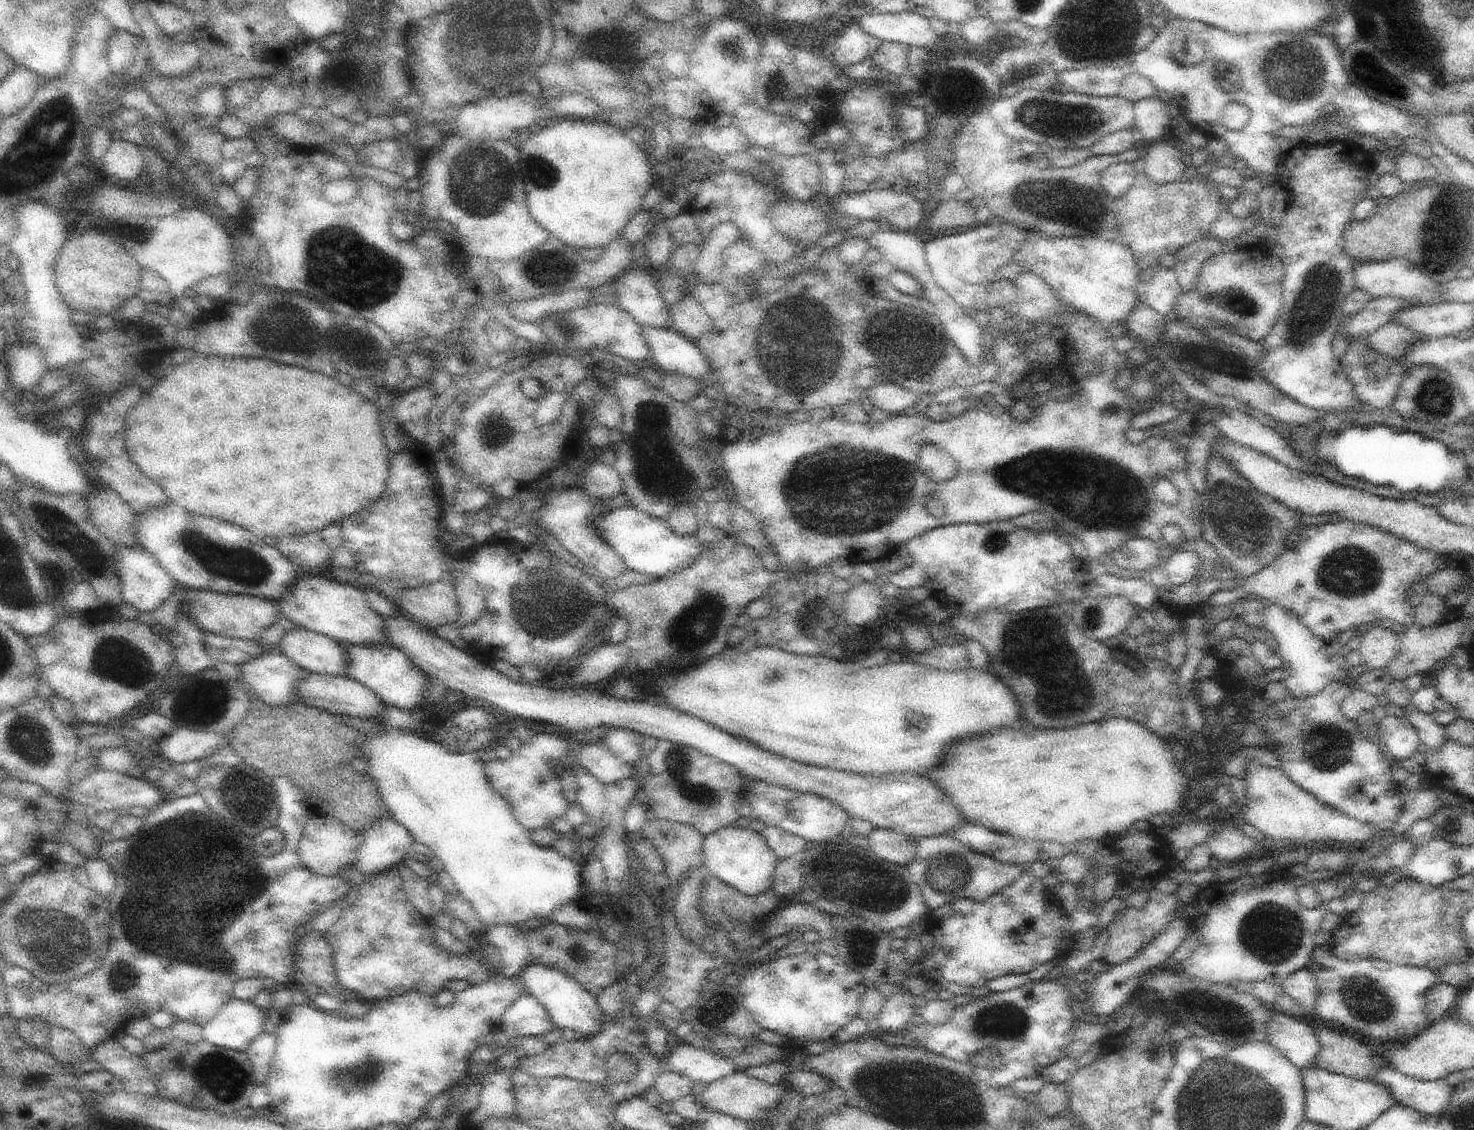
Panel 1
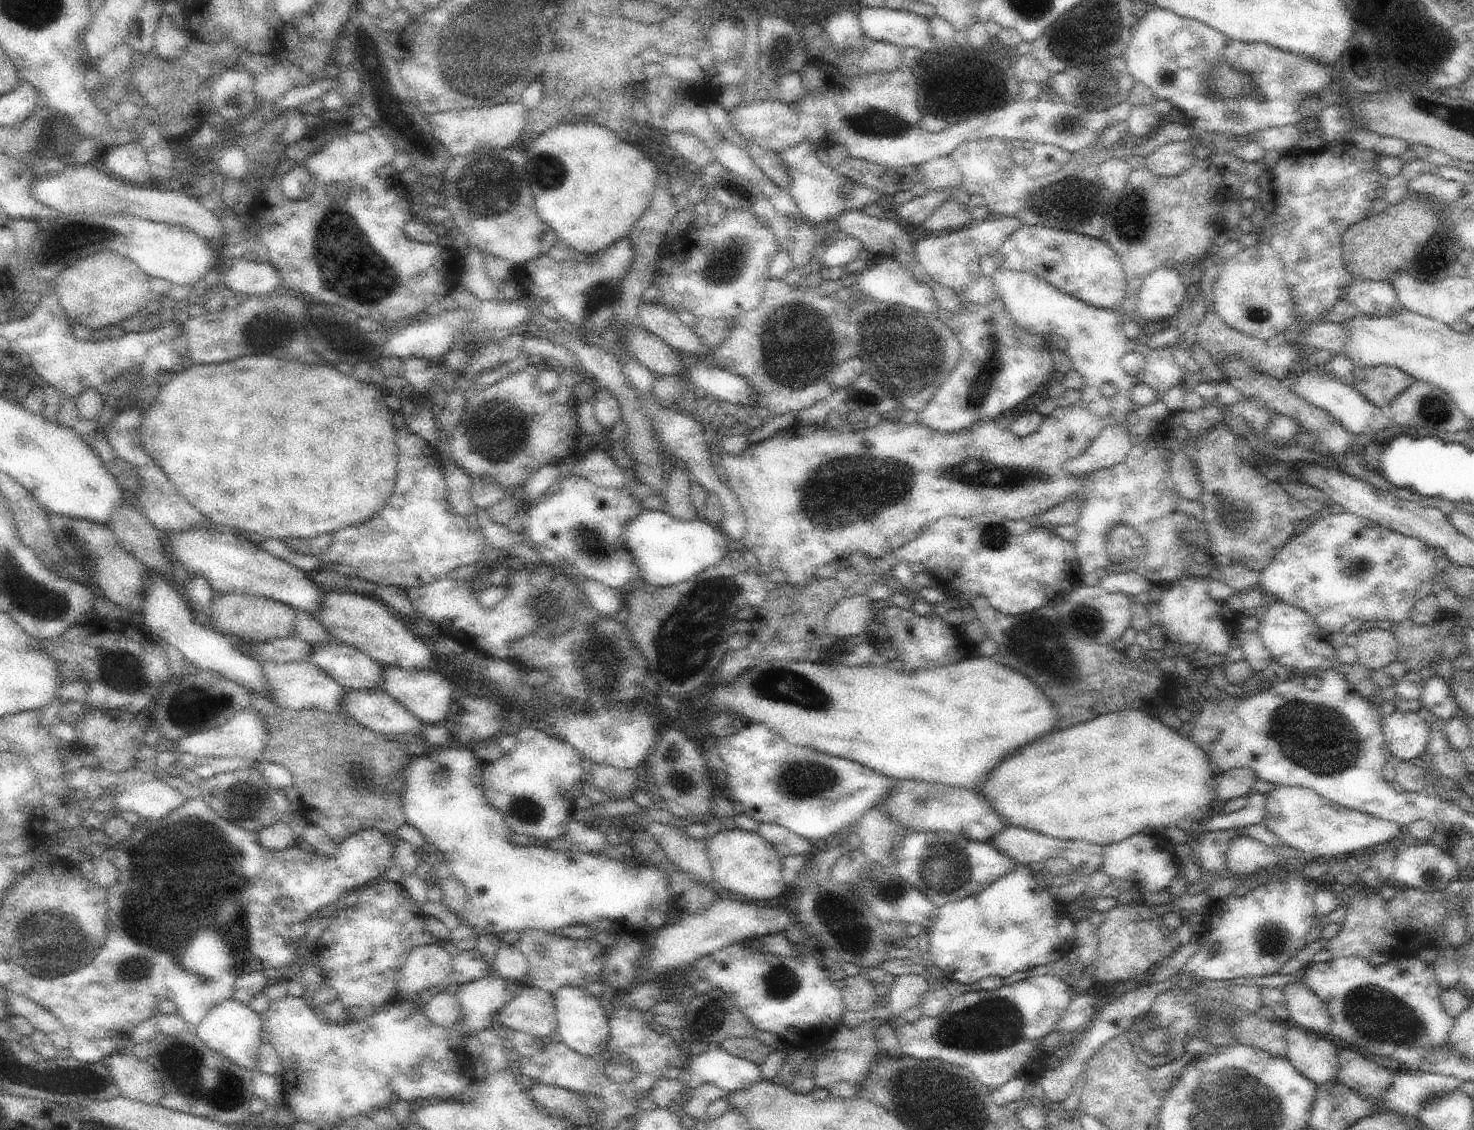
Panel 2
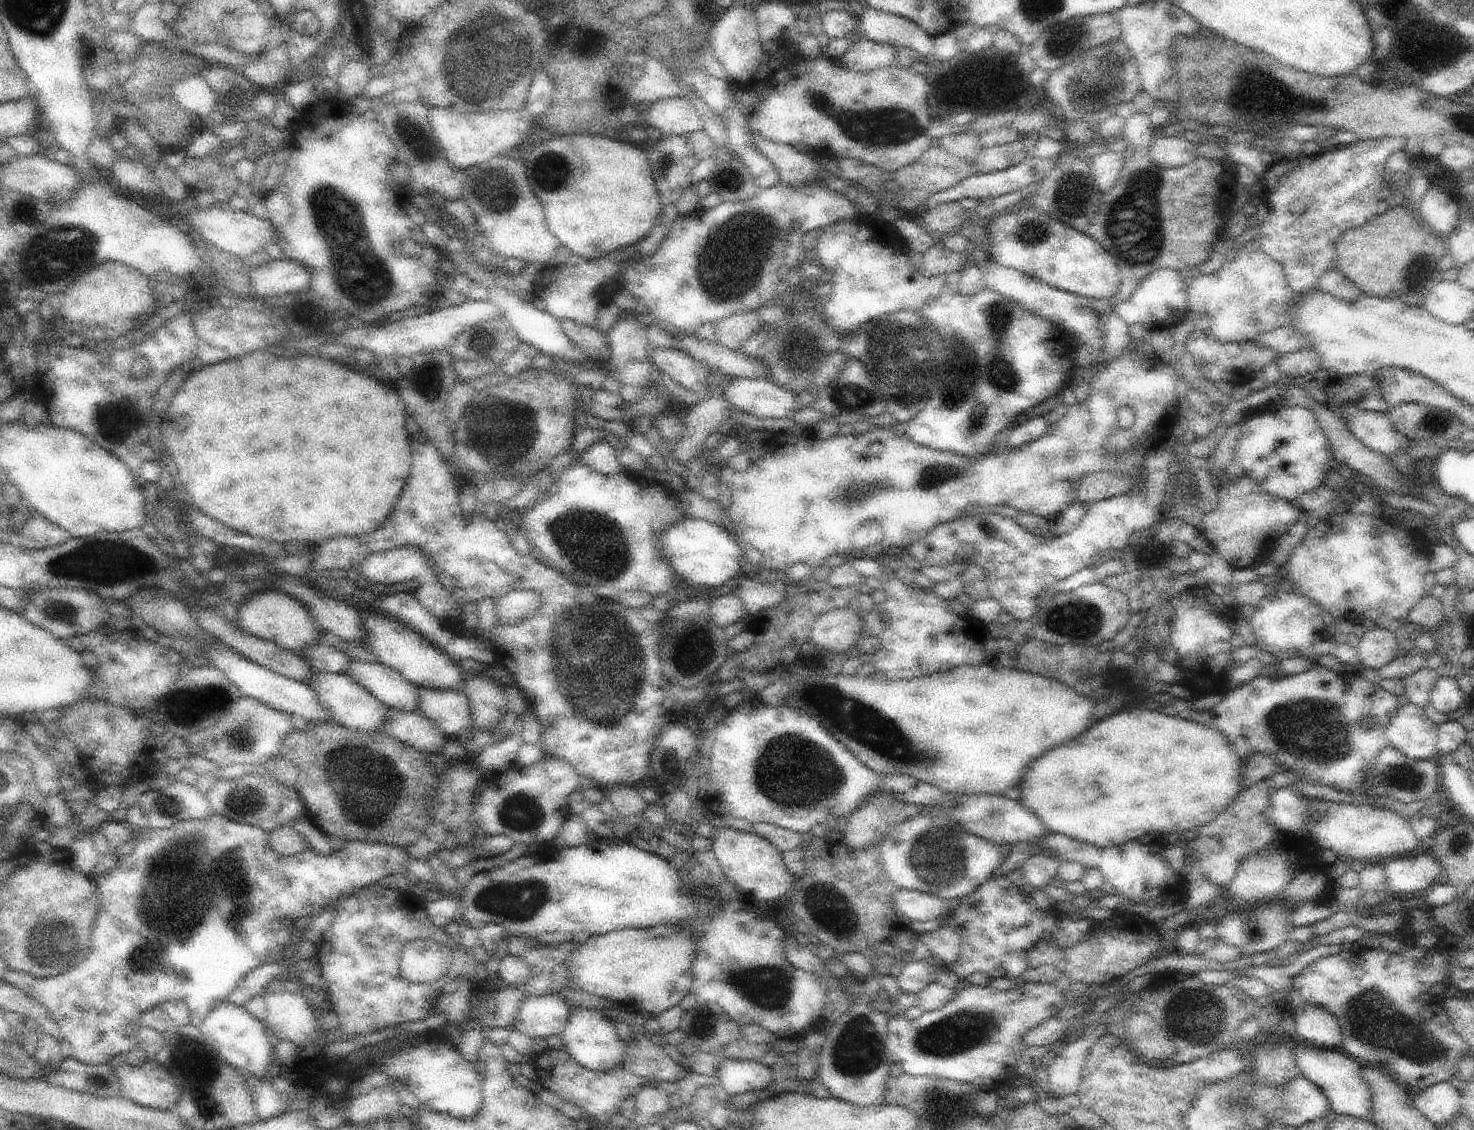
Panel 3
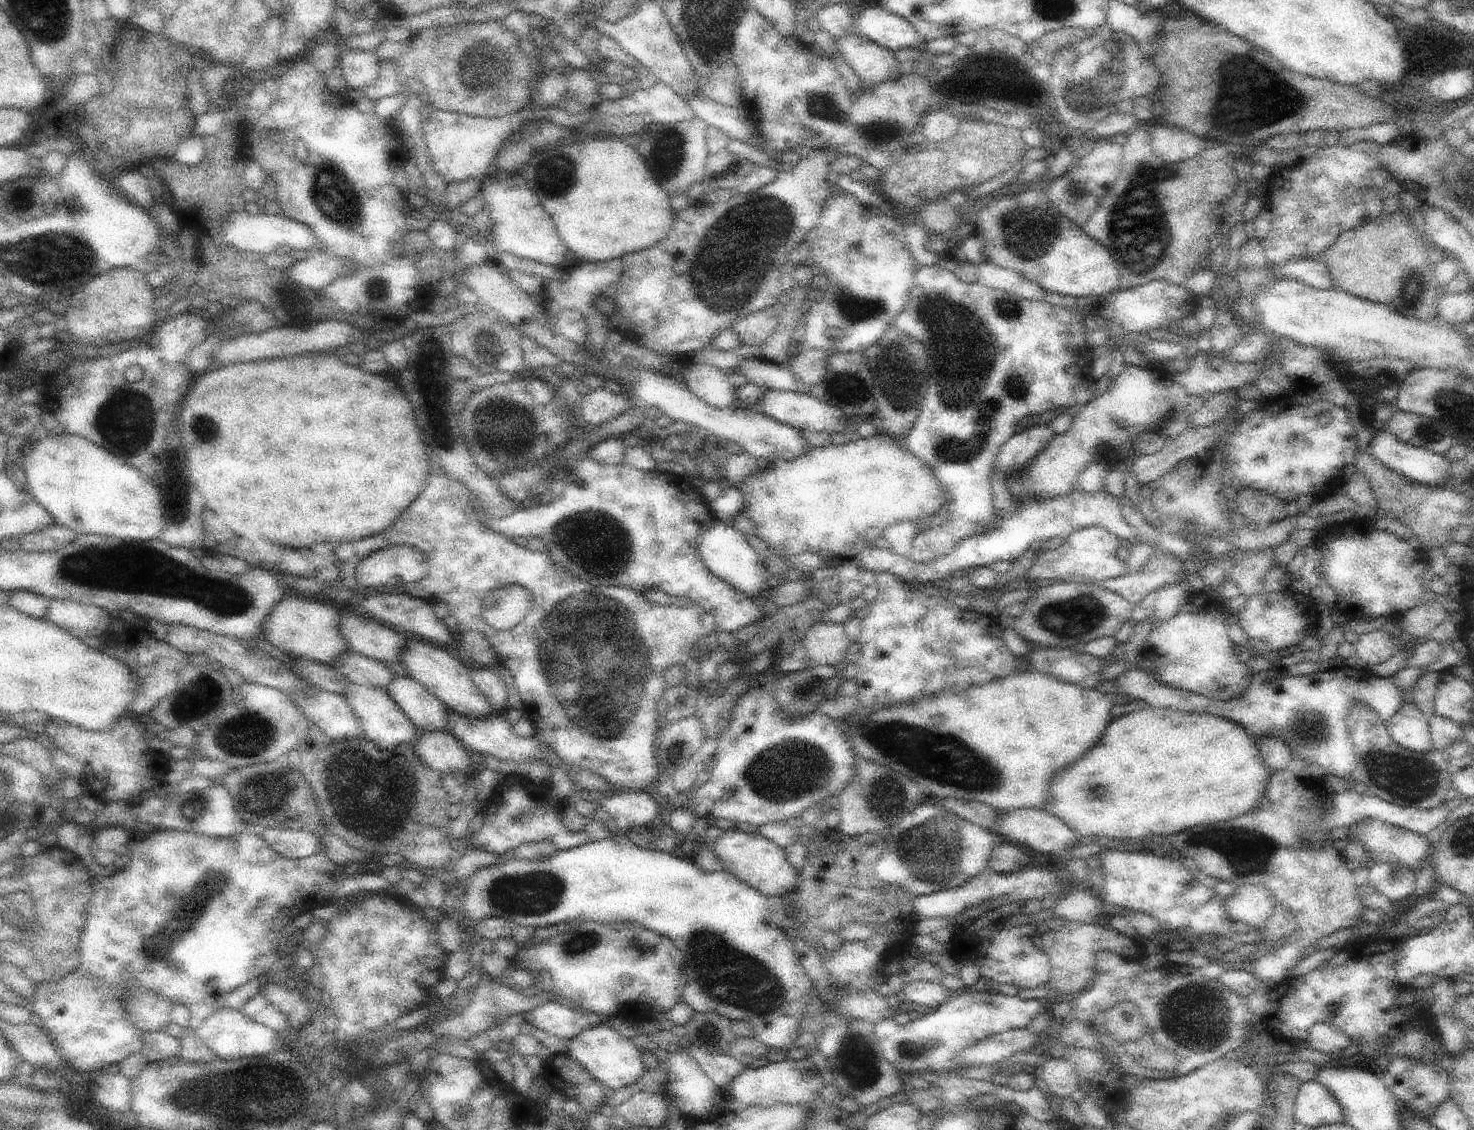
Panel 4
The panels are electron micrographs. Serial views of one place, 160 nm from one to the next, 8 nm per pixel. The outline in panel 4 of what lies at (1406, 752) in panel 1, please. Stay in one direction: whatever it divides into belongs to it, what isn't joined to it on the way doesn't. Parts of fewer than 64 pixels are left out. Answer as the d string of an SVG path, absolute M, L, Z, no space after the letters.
M1407 700L1387 724L1388 732L1396 744L1419 753L1434 750L1431 728L1425 714Z

